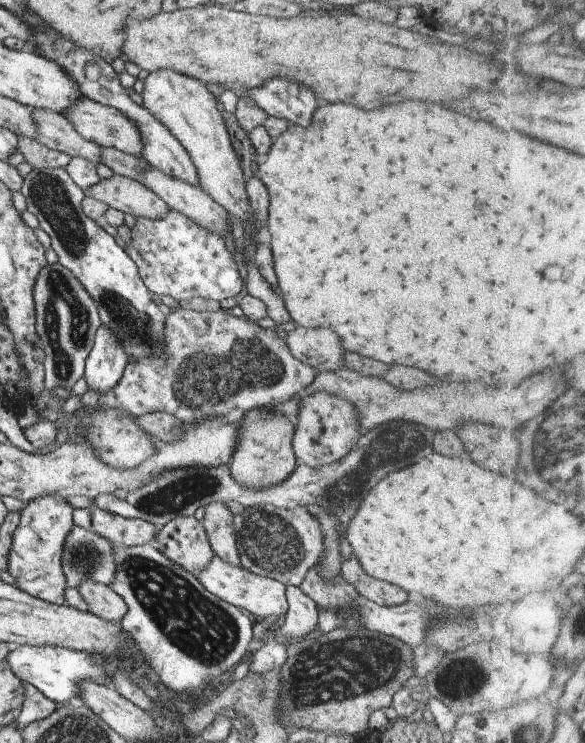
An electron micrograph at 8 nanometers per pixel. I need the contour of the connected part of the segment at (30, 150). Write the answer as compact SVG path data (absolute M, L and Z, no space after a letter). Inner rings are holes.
M18 137L16 150L33 169L64 169L70 159L65 153L47 148L39 141L25 137Z

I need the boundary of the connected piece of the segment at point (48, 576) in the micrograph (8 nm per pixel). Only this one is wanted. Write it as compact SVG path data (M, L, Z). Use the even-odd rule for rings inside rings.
M43 495L25 503L6 556L6 571L14 580L13 586L54 605L64 604L63 590L67 586L60 554L63 539L73 526L71 510L60 495Z

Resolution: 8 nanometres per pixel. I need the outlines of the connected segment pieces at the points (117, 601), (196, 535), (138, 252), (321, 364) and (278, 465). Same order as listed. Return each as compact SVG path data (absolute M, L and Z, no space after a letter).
M85 579L77 590L85 601L87 611L100 619L119 623L127 611L123 599L108 586Z
M193 515L178 516L164 524L150 545L191 574L205 567L213 556L202 523Z
M169 209L164 214L164 218L154 221L143 217L135 217L135 219L135 224L130 228L131 243L125 244L124 250L135 263L137 274L148 291L159 296L171 296L173 300L181 303L189 298L221 302L225 298L235 296L241 290L241 278L237 273L234 260L225 249L223 237L202 229L173 209Z
M296 326L284 340L289 352L299 362L317 372L333 372L344 366L344 348L333 330Z
M259 407L249 409L236 424L236 443L227 465L230 475L243 487L263 488L281 482L293 472L297 462L292 449L292 420L284 414Z

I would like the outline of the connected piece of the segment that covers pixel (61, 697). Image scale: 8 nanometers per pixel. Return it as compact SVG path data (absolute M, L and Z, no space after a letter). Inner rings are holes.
M17 645L6 654L4 661L21 682L34 686L45 698L54 703L57 702L57 704L59 702L65 702L64 704L76 702L80 693L80 682L83 679L91 679L93 682L105 686L111 685L103 670L97 669L97 666L91 662L89 653L78 653L49 645L42 647Z

